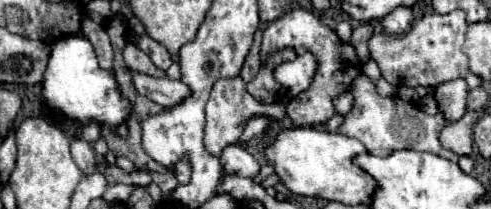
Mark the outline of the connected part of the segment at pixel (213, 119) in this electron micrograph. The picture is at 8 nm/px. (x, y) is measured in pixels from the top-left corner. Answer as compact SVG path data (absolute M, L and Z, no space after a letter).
M235 76L233 80L217 80L217 84L213 84L211 98L209 98L207 108L205 108L205 136L203 136L203 144L205 144L207 152L213 154L213 156L221 156L221 148L225 148L225 144L235 144L239 140L245 122L253 114L267 114L273 120L281 122L285 118L285 104L277 102L277 110L275 110L275 104L273 106L261 106L245 90L245 82L241 80L241 76Z

